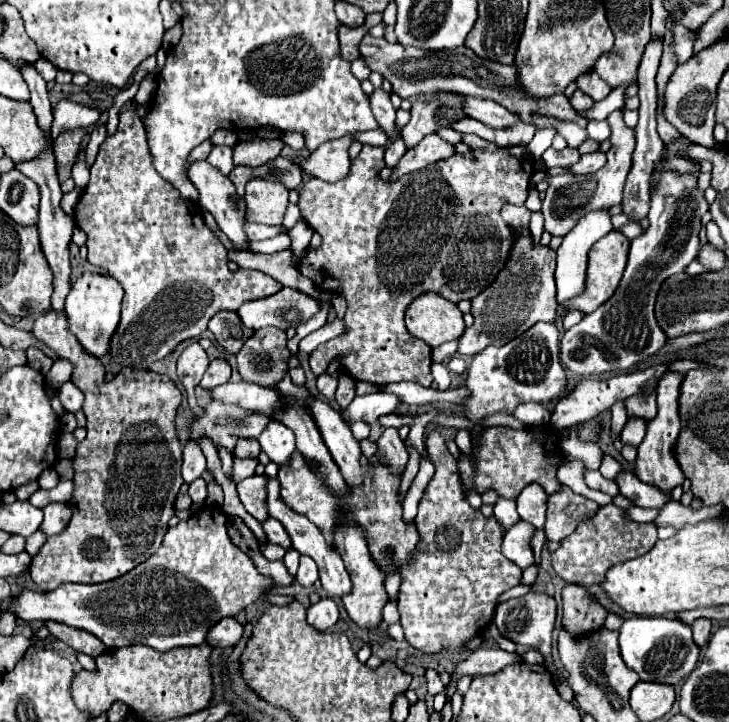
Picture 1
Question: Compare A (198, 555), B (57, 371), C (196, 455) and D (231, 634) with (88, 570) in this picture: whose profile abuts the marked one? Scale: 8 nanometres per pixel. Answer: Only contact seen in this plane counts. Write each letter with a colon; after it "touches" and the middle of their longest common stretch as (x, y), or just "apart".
A: touches (111, 579)
B: touches (71, 362)
C: touches (181, 466)
D: apart

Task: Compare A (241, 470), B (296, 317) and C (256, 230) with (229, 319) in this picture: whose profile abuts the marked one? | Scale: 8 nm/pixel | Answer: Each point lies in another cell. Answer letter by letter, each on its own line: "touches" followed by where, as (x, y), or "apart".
A: apart
B: touches (243, 322)
C: apart

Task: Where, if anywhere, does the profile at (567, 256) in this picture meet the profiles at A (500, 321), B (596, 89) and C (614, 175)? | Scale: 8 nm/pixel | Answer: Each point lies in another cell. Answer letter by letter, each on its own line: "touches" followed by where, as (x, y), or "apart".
A: touches (555, 280)
B: apart
C: touches (582, 216)

